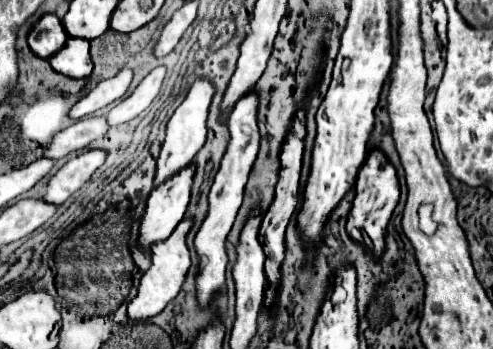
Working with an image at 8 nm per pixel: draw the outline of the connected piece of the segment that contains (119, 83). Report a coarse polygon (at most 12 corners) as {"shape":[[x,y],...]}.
{"shape":[[130,68],[102,80],[70,110],[80,120],[126,94]]}

